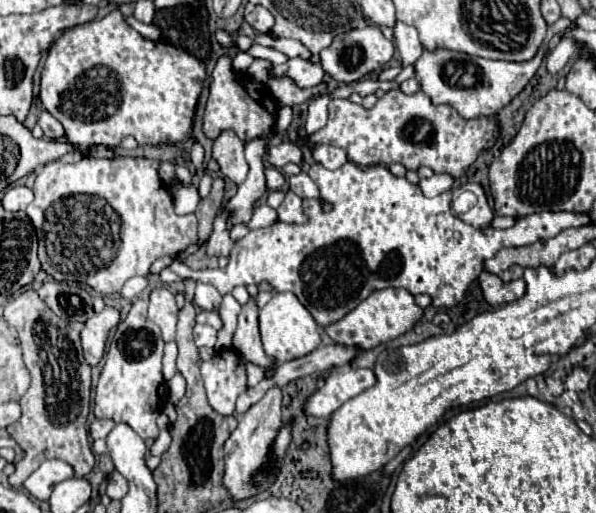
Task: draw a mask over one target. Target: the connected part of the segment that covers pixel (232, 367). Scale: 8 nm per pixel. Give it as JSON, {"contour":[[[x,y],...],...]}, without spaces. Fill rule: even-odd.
{"contour":[[[233,348],[217,352],[211,360],[201,364],[201,376],[209,404],[223,416],[235,412],[235,400],[247,388],[245,360]]]}

